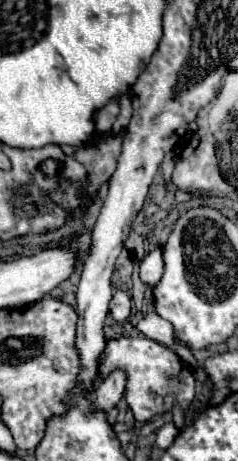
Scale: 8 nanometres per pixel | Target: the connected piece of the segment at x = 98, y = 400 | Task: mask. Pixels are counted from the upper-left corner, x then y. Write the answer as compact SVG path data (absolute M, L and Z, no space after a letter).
M116 370L106 380L102 380L92 396L92 412L108 414L112 408L116 408L116 404L124 394L124 386L126 386L126 374L122 370Z

